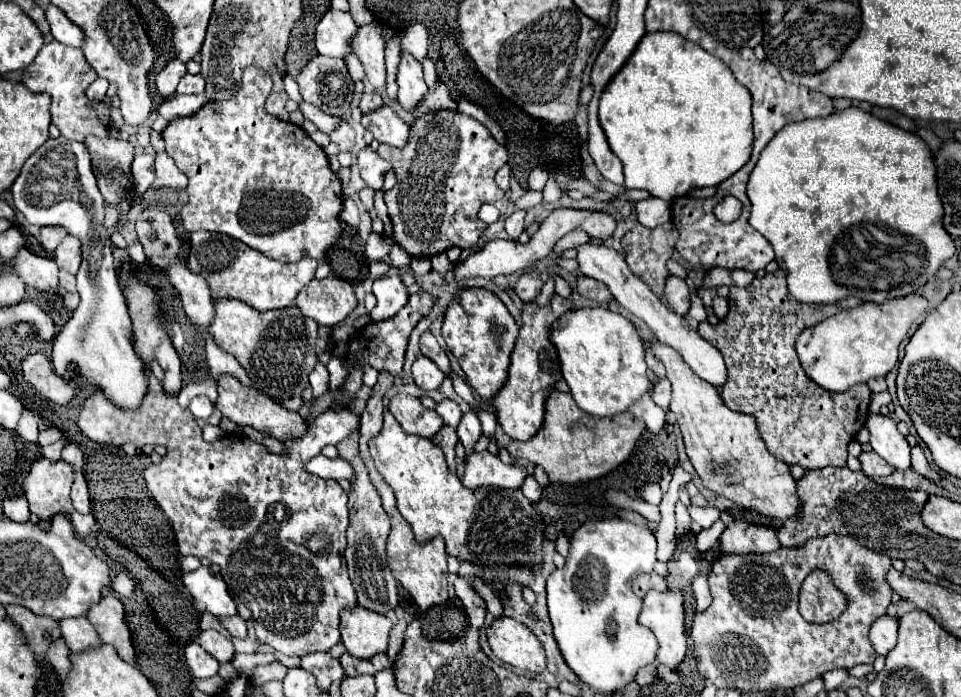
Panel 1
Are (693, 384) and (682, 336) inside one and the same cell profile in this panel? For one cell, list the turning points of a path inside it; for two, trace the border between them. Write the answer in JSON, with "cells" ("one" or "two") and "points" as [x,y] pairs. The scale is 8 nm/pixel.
{"cells":"two","points":[[652,338],[658,339],[662,344],[671,346],[674,350],[680,352],[682,358],[702,380],[719,388]]}

